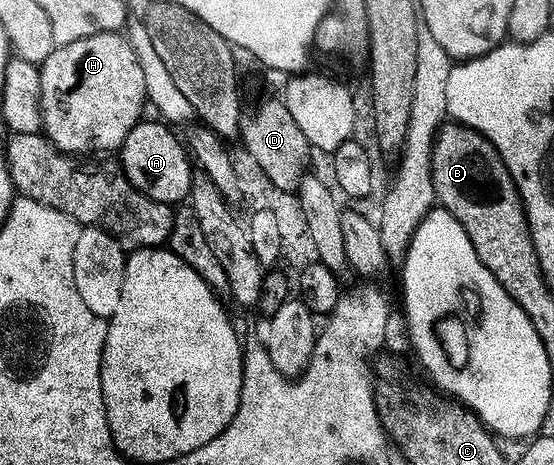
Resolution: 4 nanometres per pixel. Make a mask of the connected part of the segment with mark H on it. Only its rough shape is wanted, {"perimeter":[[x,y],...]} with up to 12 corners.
{"perimeter":[[122,32],[56,47],[39,70],[56,149],[118,150],[144,116]]}

